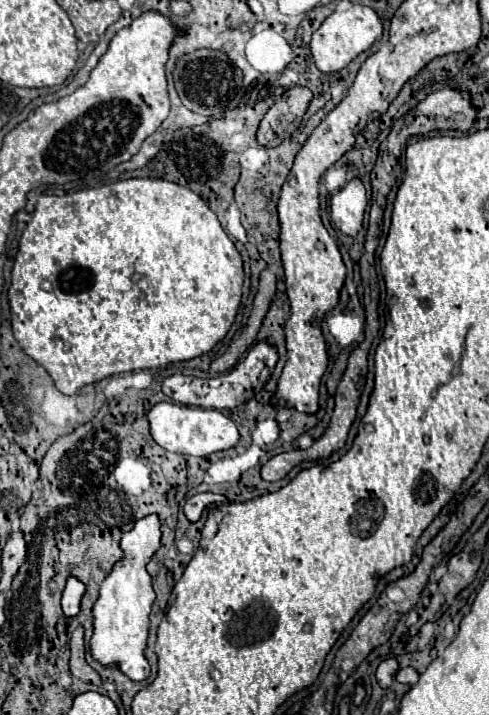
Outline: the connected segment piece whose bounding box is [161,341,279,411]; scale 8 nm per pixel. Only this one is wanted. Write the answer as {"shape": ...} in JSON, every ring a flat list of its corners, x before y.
{"shape":[[259,341,259,347,251,347,245,361,237,363,229,373,223,373,215,379,199,379,199,377,187,377,187,375,171,375,163,381,161,389,167,397,181,405,195,405,195,407,209,407,209,409,235,409,243,405,247,399,251,399,257,391,265,387,265,383,271,377,271,371,275,369,279,361,279,353,275,345,269,345,269,341]]}

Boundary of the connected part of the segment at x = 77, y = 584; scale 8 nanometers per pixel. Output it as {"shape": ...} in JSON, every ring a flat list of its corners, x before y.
{"shape":[[69,577,65,591,63,591,63,597,61,597,61,607,67,617,75,617,79,613,79,603,81,603,83,593,85,593,83,583,75,577]]}

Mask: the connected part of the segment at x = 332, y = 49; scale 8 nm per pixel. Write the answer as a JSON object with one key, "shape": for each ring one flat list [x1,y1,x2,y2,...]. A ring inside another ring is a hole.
{"shape":[[353,5,347,11,333,11,323,25,313,33,309,49,313,55,313,61,321,73,335,73,347,67,359,53,367,51,383,33,381,19,371,7,365,5]]}

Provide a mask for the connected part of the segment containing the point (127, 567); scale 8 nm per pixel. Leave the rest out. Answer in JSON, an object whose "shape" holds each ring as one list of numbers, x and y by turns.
{"shape":[[147,515,139,519,135,527,125,533,119,541,123,551,123,561,113,567,113,571,103,581,99,599,93,607,95,631,91,637,91,653,103,665,115,663,131,681,145,681,149,677,149,663,143,655,149,635,149,611,155,601,151,587,151,577,145,569,147,561,161,545,161,525,157,515]]}

